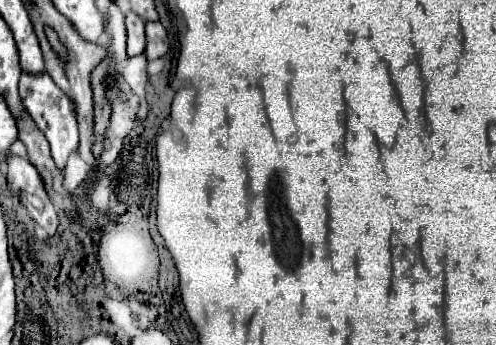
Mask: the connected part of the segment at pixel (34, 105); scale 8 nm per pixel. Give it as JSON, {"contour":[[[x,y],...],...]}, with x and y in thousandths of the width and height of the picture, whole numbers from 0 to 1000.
{"contour":[[[95,206],[87,212],[42,212],[38,235],[38,270],[46,287],[50,316],[58,322],[63,345],[71,351],[75,374],[91,391],[91,403],[103,420],[103,449],[119,490],[131,484],[135,455],[143,438],[159,420],[159,368],[155,368],[155,328],[151,328],[151,293],[111,246],[103,217]]]}

